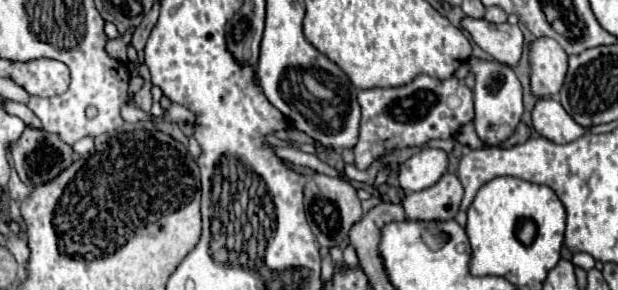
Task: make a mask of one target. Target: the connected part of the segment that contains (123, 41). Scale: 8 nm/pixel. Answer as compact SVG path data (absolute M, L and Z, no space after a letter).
M135 27L127 29L121 37L111 39L111 41L107 43L107 53L109 53L113 59L117 59L117 61L121 61L121 63L127 63L127 47L131 45L129 41L131 41L131 37L133 37L133 31L135 31Z

